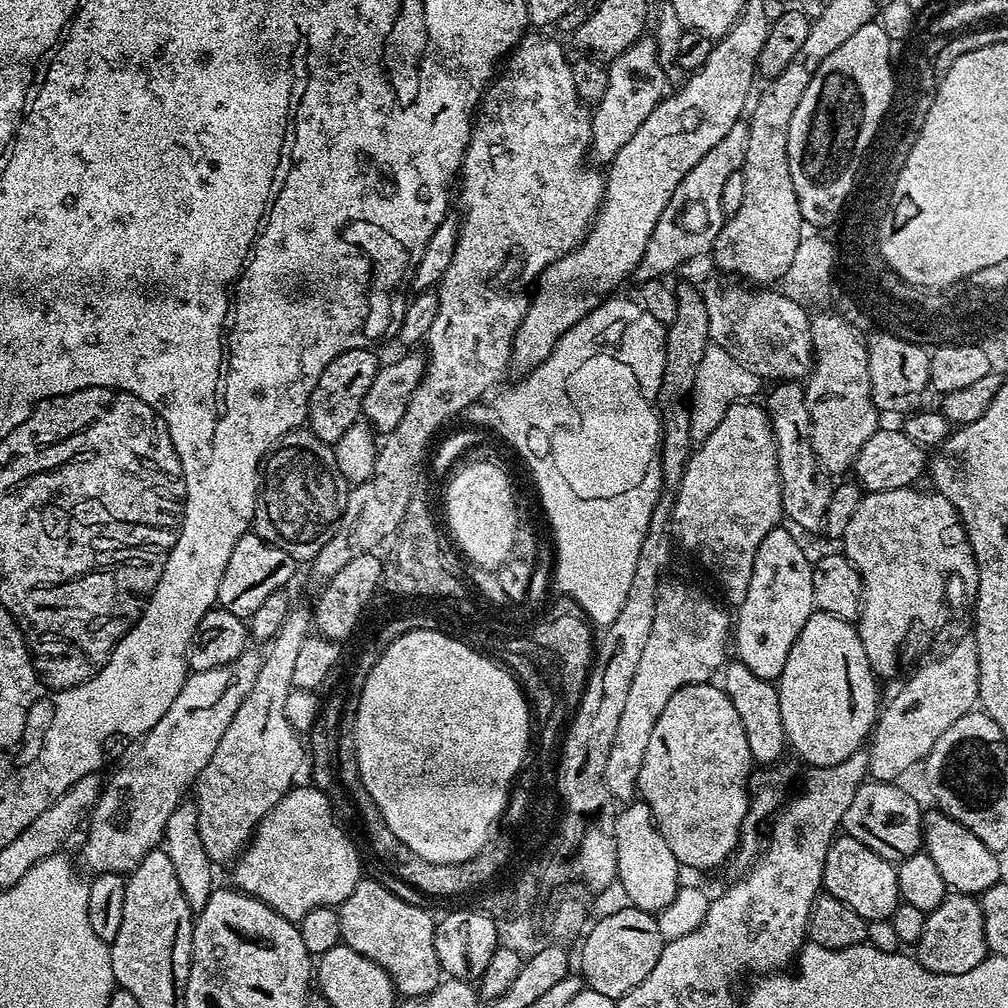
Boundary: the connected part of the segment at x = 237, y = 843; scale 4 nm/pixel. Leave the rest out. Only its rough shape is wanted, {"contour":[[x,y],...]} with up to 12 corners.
{"contour":[[289,608],[194,785],[213,865],[297,783],[286,698],[309,609]]}

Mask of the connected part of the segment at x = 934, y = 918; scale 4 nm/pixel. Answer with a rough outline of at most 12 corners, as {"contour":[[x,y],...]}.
{"contour":[[962,892],[927,913],[915,959],[966,974],[989,955],[980,901]]}

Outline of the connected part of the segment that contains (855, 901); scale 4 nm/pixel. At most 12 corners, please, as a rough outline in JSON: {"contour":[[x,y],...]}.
{"contour":[[840,834],[822,888],[886,920],[902,903],[893,861]]}

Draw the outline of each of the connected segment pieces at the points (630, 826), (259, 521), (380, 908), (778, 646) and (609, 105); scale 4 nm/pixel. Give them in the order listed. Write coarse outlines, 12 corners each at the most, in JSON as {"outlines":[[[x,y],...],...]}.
{"outlines":[[[650,806],[617,811],[616,880],[633,908],[667,910],[682,865]],[[307,427],[266,457],[254,531],[310,562],[342,511]],[[361,878],[339,905],[341,941],[382,966],[401,997],[442,973],[437,921]],[[777,526],[754,554],[734,652],[779,681],[814,611],[813,561]],[[656,41],[608,65],[593,157],[612,161],[669,91]]]}

